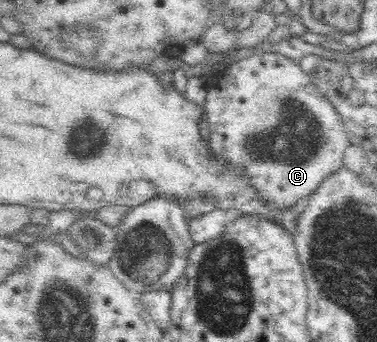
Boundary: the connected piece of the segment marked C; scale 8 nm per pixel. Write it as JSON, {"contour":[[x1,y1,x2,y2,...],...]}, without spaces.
{"contour":[[258,52,251,57,237,59,207,82,209,85,203,86,203,128,204,133,211,131,209,135,205,135,209,137,211,155,216,163,223,165,225,172,230,169,236,179,242,179,262,206,275,209,279,213,291,211,293,207,297,209,327,175,343,166,344,153,351,142,343,118,300,61,278,52]]}

